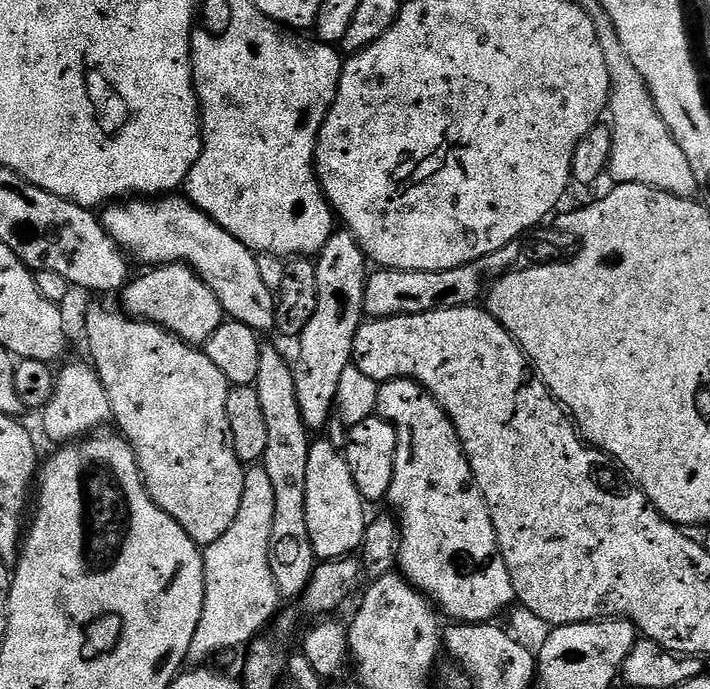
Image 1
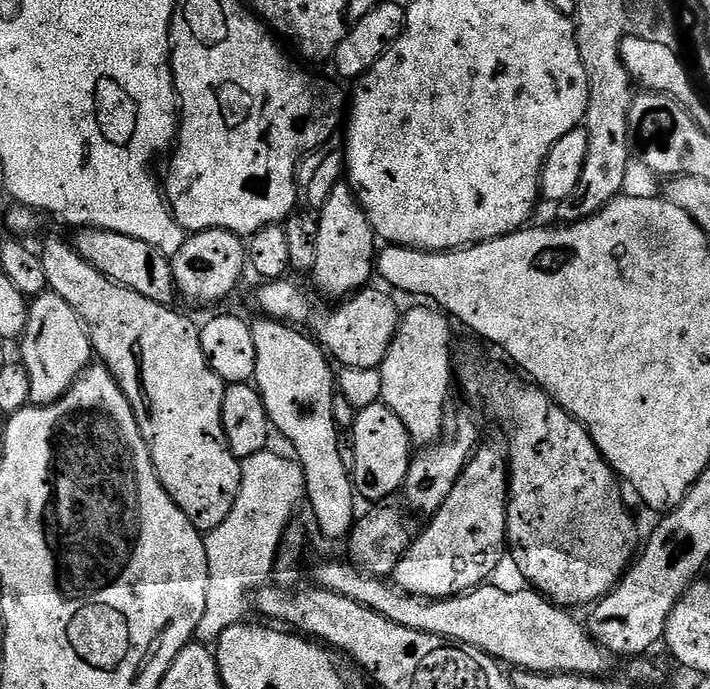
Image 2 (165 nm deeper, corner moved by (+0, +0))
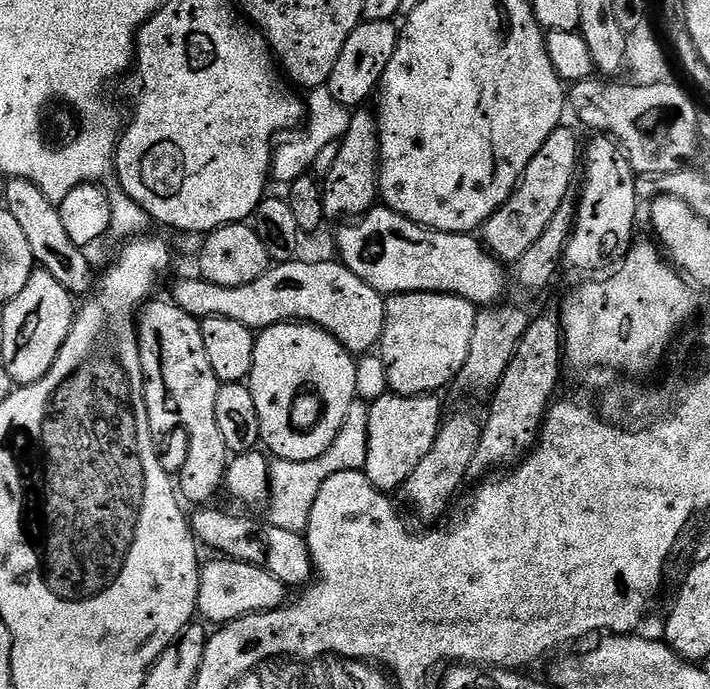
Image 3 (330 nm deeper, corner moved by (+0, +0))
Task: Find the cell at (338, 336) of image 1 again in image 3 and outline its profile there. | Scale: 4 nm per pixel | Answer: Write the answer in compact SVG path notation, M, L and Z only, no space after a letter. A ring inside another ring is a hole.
M361 106L349 115L346 134L335 145L336 157L328 168L328 173L322 176L324 190L324 214L329 221L352 222L364 216L372 208L377 207L380 195L380 134L378 131L378 116L375 111L367 112L367 107Z

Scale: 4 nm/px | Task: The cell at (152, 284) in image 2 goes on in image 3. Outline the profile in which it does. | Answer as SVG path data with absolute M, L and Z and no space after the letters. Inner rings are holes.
M304 259L269 267L262 278L254 278L246 286L218 286L203 278L180 280L173 286L170 300L198 321L230 318L253 330L303 322L326 330L350 353L371 353L384 333L385 297L374 286L362 282L343 262Z

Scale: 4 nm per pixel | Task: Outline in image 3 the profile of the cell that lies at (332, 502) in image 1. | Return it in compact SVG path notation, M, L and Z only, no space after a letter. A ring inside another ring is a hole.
M303 322L276 324L272 328L263 329L257 335L254 366L246 383L254 394L254 407L258 410L258 426L263 447L275 459L306 462L326 454L326 450L342 430L350 414L350 406L358 398L356 361L357 357L346 351L342 342L338 342L338 338L312 324Z

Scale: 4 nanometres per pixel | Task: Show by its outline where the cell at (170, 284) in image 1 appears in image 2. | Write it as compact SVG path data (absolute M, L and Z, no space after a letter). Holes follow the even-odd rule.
M206 230L191 233L182 250L171 257L172 273L177 291L186 299L198 304L216 304L236 288L246 273L246 244L241 237L226 230Z

